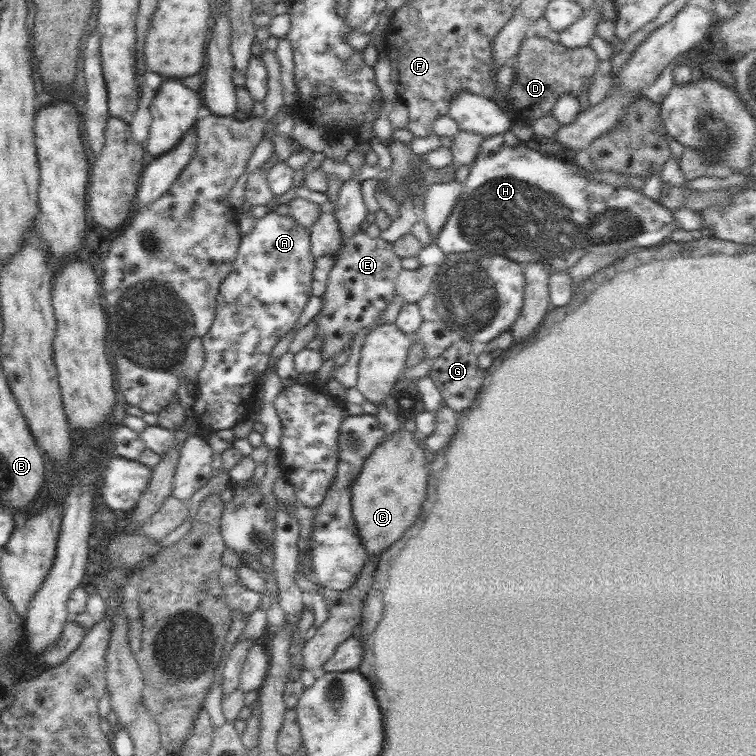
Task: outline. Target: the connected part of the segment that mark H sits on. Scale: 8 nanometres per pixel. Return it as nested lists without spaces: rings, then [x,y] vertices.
[[[508,129],[506,133],[488,136],[482,142],[436,244],[447,256],[474,250],[479,256],[498,254],[518,264],[547,262],[551,264],[551,271],[563,272],[574,268],[576,261],[587,253],[604,254],[612,253],[616,248],[652,247],[667,240],[667,236],[677,230],[674,213],[640,190],[591,179],[578,164],[574,164],[574,160],[547,157],[529,148]]]

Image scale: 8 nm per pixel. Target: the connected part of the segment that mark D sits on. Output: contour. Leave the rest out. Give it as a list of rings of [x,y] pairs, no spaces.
[[[534,33],[528,34],[522,41],[519,54],[514,59],[514,79],[509,88],[510,95],[512,95],[510,108],[508,108],[509,116],[514,121],[524,120],[524,122],[531,124],[540,115],[553,113],[558,96],[564,93],[572,93],[572,95],[578,96],[584,90],[584,82],[593,79],[599,62],[596,52],[589,45],[580,48],[566,48],[559,41],[549,43],[546,37],[540,37]]]

